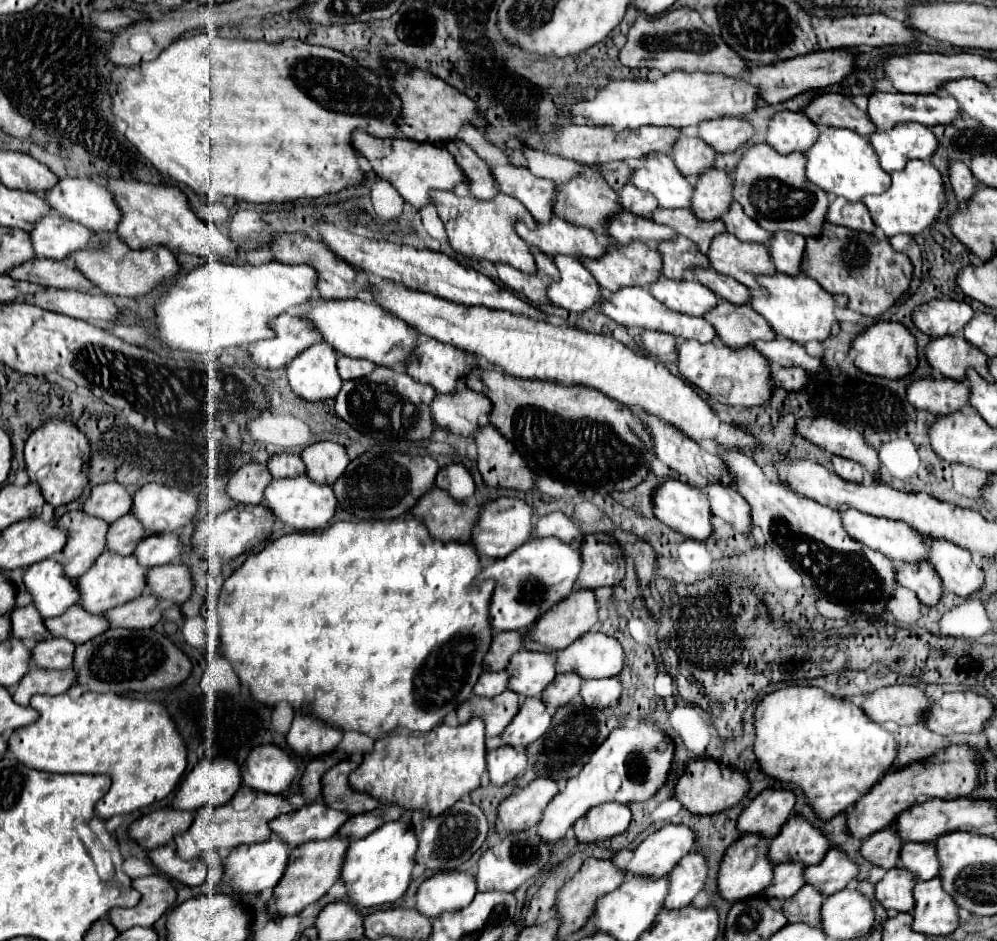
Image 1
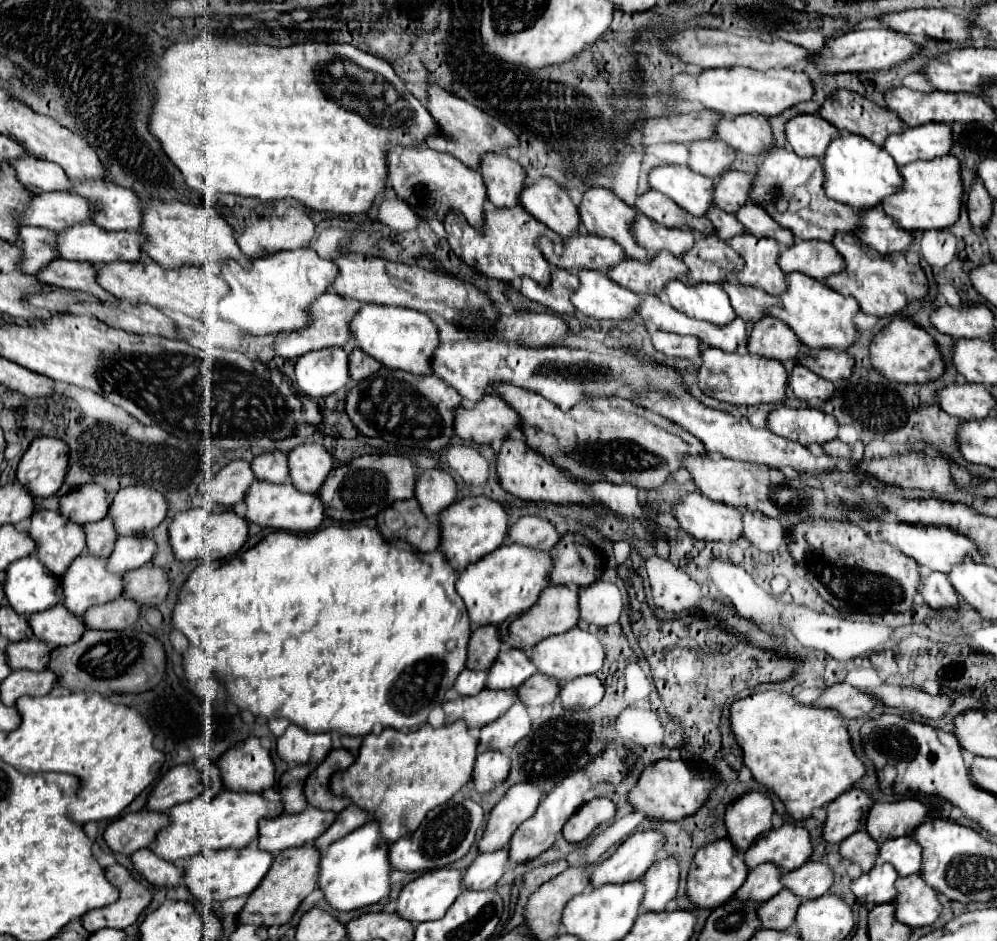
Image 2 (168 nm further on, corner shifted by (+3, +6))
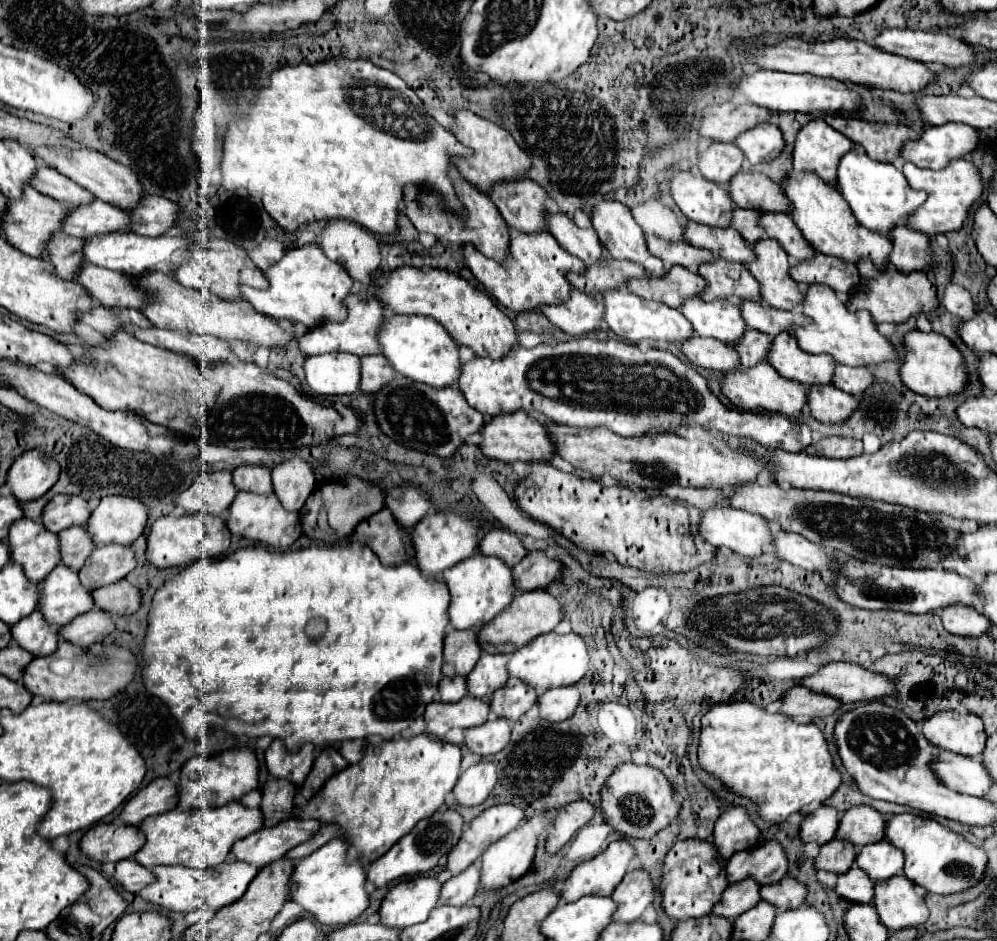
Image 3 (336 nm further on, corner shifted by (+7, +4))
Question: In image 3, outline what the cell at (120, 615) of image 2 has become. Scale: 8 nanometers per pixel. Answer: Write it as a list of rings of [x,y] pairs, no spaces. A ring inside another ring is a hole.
[[[95,607],[75,617],[71,623],[63,625],[59,629],[59,637],[77,647],[89,647],[93,643],[101,643],[113,629],[115,629],[113,617]]]

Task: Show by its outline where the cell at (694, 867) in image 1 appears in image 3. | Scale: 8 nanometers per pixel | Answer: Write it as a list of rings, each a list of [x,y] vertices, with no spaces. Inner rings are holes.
[[[635,869],[621,879],[611,897],[613,901],[617,901],[617,913],[613,915],[613,921],[633,923],[641,917],[645,907],[651,905],[655,897],[655,887],[647,871]]]

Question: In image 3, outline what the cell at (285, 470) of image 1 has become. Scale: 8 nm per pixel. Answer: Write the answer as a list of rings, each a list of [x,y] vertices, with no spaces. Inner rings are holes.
[[[241,465],[233,473],[233,485],[239,491],[251,491],[251,493],[273,493],[271,483],[271,471],[263,465]]]

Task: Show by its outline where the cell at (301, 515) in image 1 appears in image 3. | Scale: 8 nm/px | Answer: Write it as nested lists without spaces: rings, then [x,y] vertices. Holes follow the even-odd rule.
[[[239,491],[235,501],[229,507],[229,517],[227,517],[227,529],[233,535],[241,535],[245,539],[269,545],[273,549],[287,549],[291,547],[297,537],[301,535],[301,525],[299,525],[299,515],[289,513],[281,507],[277,497],[271,495],[255,495],[255,493],[245,493]]]

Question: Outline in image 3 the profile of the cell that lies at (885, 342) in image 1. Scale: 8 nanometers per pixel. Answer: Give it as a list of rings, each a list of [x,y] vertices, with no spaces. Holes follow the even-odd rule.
[[[911,331],[905,335],[907,357],[901,367],[901,379],[905,385],[925,397],[947,397],[961,393],[967,387],[967,369],[961,351],[939,333]]]

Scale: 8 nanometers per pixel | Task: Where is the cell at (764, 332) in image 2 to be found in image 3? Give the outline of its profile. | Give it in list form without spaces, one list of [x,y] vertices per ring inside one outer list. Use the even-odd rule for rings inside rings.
[[[781,333],[773,339],[769,365],[773,365],[781,377],[799,381],[803,385],[829,385],[835,359],[829,355],[805,353],[789,333]]]

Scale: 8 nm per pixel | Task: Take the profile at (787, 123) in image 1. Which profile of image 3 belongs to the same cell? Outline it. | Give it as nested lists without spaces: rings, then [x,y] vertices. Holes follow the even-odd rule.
[[[813,119],[807,125],[803,125],[801,131],[797,133],[795,149],[793,149],[793,165],[795,165],[795,171],[809,169],[809,173],[817,173],[817,177],[821,177],[827,185],[837,187],[837,161],[853,149],[855,149],[855,143],[851,139],[835,131],[823,119]]]

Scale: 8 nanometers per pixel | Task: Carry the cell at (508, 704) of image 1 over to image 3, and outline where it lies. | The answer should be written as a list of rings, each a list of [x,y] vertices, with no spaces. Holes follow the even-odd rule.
[[[465,695],[461,701],[457,703],[441,703],[441,701],[433,701],[427,705],[425,709],[425,723],[427,729],[425,733],[443,739],[445,733],[453,727],[477,727],[483,725],[489,719],[489,703],[485,703],[483,699],[475,699]]]

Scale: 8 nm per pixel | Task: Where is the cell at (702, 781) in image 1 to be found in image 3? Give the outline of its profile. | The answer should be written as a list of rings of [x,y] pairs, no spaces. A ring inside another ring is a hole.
[[[621,763],[605,781],[601,789],[601,815],[607,825],[611,825],[613,831],[619,831],[627,839],[649,839],[659,829],[669,825],[679,815],[679,805],[673,801],[673,789],[671,783],[663,777],[661,771],[649,767],[649,765],[635,765],[635,763]]]

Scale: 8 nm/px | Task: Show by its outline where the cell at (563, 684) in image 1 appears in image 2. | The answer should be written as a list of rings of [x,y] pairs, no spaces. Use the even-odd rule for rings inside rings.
[[[535,673],[533,677],[529,677],[521,689],[517,689],[521,701],[527,705],[527,707],[539,707],[539,705],[547,705],[547,703],[553,703],[555,697],[559,695],[559,679],[553,679],[549,675],[541,675],[541,673]]]

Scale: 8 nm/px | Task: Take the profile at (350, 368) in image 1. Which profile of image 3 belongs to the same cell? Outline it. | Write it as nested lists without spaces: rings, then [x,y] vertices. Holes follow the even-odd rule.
[[[385,355],[361,357],[361,391],[377,393],[377,389],[387,385],[395,375],[397,373]]]

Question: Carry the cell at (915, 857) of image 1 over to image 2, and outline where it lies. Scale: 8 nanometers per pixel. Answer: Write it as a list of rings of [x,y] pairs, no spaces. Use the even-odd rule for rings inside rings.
[[[895,837],[889,839],[881,845],[881,853],[879,853],[881,861],[891,863],[899,877],[907,877],[913,873],[921,871],[921,845],[913,839],[913,837]]]

